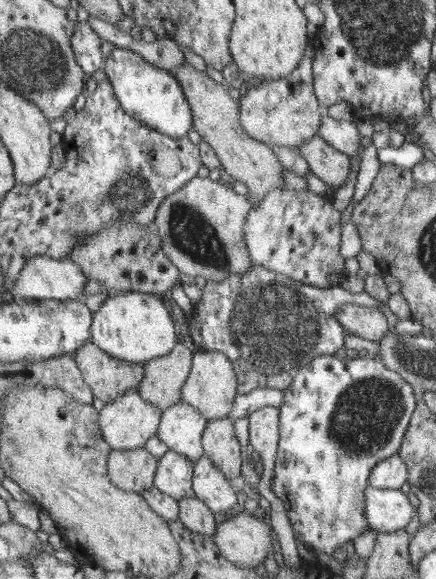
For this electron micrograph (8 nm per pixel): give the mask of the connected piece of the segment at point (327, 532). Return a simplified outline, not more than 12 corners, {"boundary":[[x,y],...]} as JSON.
{"boundary":[[380,355],[292,378],[267,490],[342,557],[401,451],[413,385]]}

